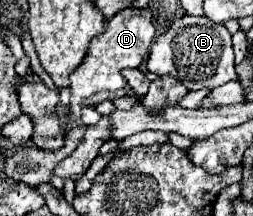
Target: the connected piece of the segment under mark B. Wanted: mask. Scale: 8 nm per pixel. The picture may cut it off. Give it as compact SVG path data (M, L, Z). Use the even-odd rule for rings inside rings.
M182 16L150 48L148 72L178 78L186 90L214 90L236 80L230 32L206 16Z

